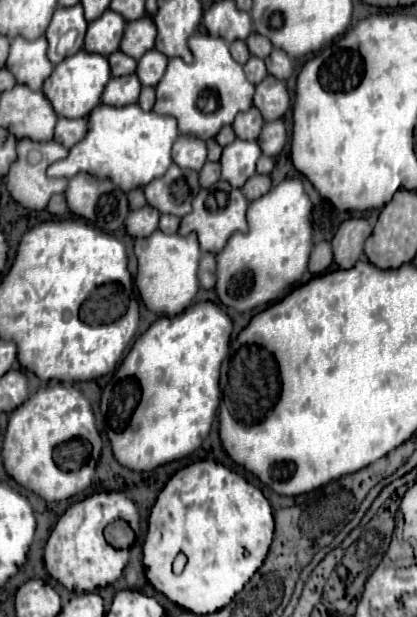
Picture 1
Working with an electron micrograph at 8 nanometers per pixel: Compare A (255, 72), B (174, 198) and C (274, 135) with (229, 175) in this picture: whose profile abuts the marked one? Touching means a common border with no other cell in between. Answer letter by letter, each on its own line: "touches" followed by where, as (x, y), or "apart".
A: apart
B: apart
C: touches (259, 147)

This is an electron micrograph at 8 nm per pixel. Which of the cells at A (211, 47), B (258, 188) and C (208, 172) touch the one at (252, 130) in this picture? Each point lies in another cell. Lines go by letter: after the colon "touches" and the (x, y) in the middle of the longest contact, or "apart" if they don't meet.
A: touches (239, 113)
B: apart
C: apart

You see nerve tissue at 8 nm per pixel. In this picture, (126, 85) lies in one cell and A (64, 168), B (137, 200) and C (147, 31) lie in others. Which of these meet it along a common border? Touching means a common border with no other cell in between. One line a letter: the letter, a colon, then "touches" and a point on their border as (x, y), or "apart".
A: touches (118, 106)
B: apart
C: apart

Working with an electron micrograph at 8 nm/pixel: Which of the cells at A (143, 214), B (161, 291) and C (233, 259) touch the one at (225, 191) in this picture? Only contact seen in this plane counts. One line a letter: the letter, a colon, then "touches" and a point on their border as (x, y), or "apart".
A: apart
B: touches (196, 237)
C: touches (238, 231)

